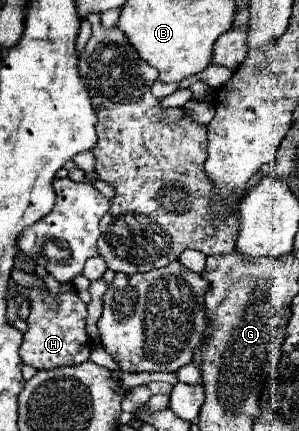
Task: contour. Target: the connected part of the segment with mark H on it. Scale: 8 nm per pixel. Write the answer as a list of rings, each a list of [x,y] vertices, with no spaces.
[[[71,282],[61,284],[61,294],[51,296],[47,290],[31,290],[31,312],[27,318],[27,332],[23,334],[23,344],[19,348],[21,360],[37,370],[51,370],[59,366],[75,366],[89,360],[91,344],[85,338],[85,318],[87,306],[79,300]]]

